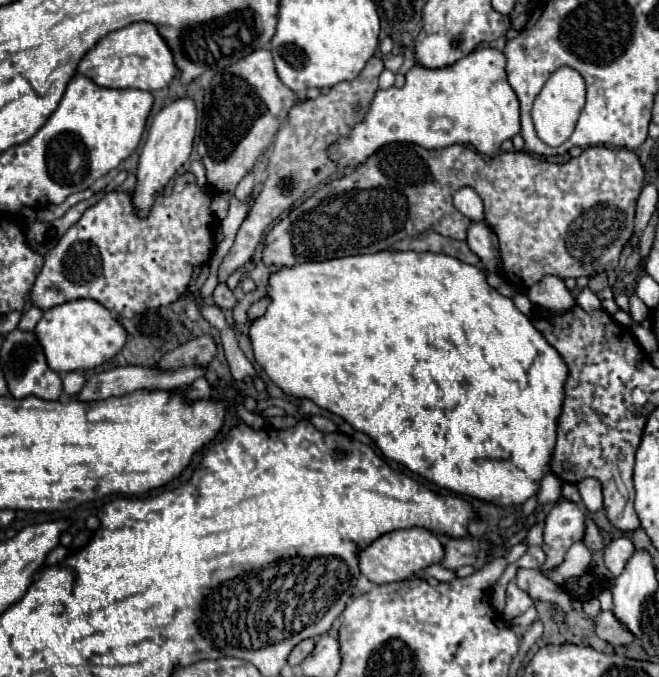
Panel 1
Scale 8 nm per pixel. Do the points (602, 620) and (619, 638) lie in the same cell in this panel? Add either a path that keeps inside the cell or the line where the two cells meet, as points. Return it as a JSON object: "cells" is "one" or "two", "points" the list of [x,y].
{"cells":"one","points":[[614,626]]}

